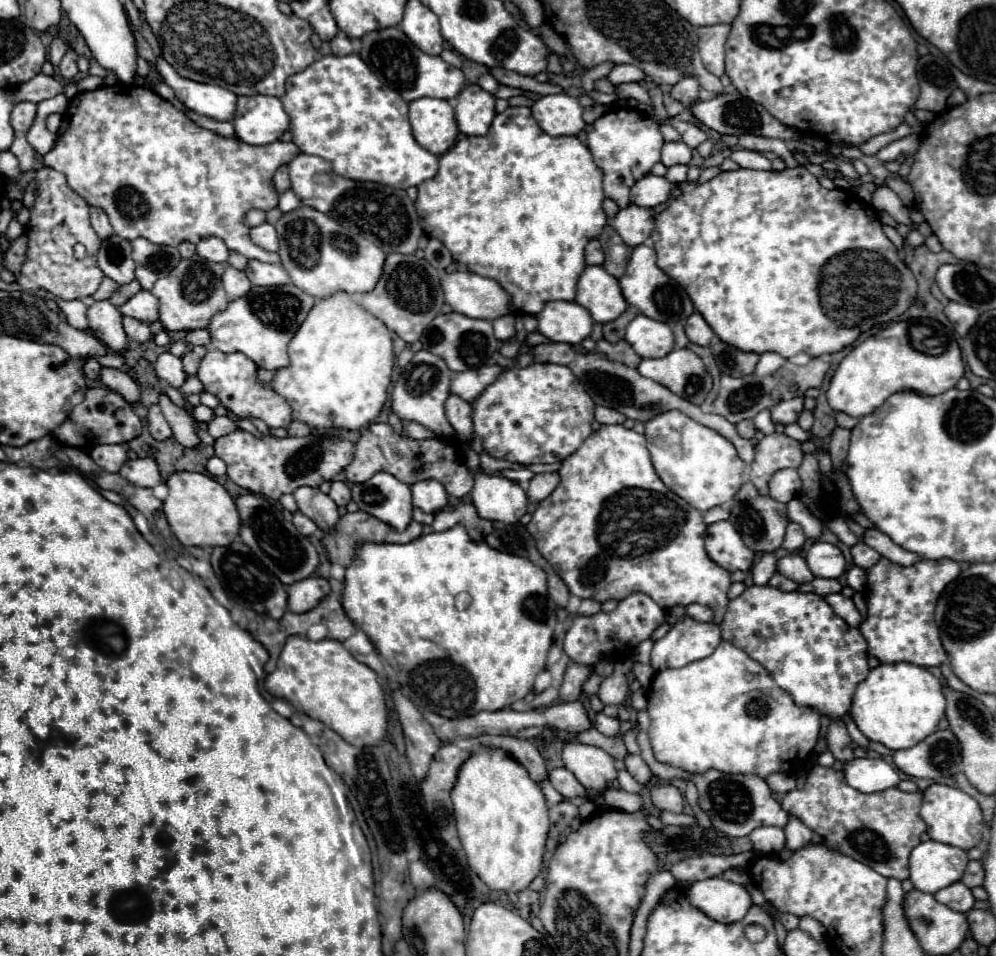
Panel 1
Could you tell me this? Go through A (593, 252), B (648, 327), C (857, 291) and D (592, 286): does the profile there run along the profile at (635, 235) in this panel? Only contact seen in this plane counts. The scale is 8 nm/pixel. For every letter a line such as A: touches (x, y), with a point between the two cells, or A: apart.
A: apart
B: apart
C: touches (653, 228)
D: apart

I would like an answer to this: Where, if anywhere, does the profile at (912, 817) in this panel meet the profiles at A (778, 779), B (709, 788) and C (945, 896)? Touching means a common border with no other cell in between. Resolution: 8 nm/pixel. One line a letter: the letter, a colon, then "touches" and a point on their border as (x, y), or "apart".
A: touches (788, 791)
B: touches (783, 808)
C: apart

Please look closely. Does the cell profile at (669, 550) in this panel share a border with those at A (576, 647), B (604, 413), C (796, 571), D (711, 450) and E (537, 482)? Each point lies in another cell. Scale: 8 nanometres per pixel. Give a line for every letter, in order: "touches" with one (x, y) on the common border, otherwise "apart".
A: touches (652, 599)
B: touches (612, 424)
C: apart
D: touches (661, 479)
E: touches (552, 491)

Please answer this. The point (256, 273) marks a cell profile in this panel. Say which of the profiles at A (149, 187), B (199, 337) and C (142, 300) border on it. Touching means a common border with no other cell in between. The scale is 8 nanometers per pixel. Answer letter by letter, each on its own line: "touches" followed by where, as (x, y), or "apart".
A: touches (265, 262)
B: apart
C: apart

